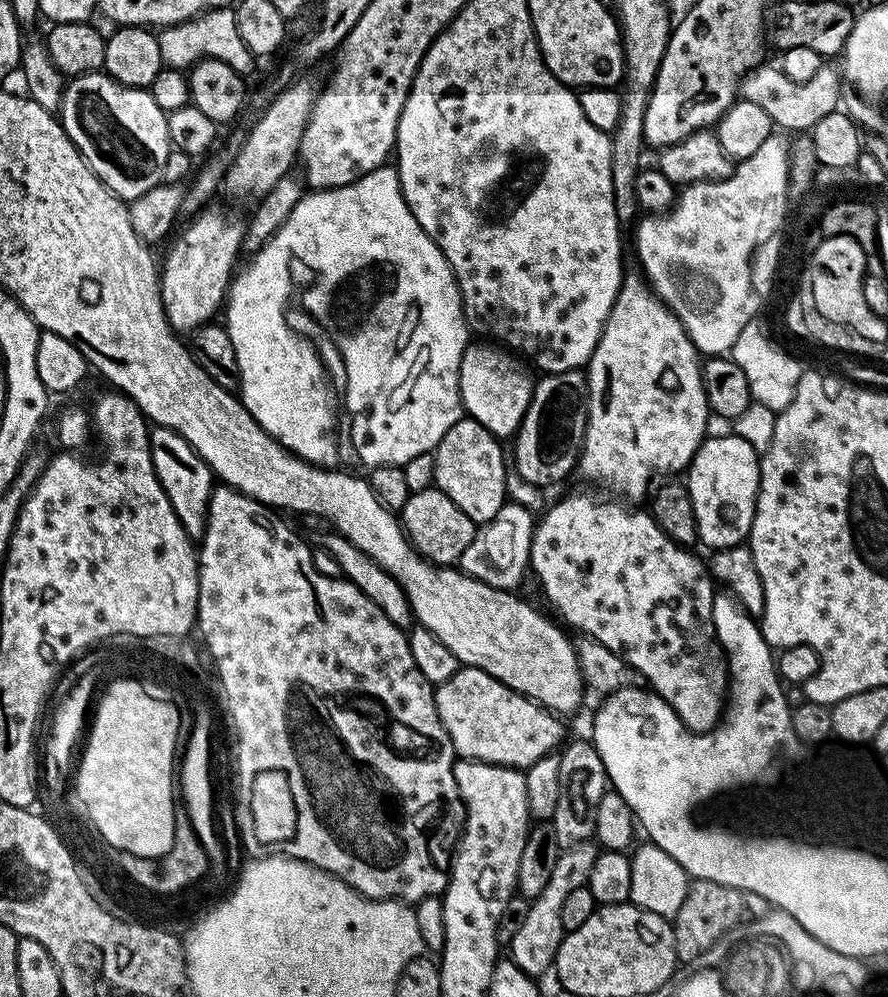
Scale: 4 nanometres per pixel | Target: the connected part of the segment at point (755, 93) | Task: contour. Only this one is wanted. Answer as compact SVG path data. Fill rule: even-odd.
M779 66L768 67L754 68L747 73L738 85L738 92L743 99L754 102L754 106L762 106L777 129L788 134L807 133L820 119L826 118L826 114L841 107L840 74L835 67L821 66L810 82L794 82L786 78Z

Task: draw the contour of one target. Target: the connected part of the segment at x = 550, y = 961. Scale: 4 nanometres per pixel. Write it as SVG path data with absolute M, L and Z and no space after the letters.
M592 842L576 844L573 848L563 849L558 862L554 862L554 871L550 874L550 882L546 882L546 890L542 890L542 894L531 897L526 922L522 922L522 927L518 929L518 934L514 934L510 945L510 951L512 951L510 959L527 976L540 978L547 968L549 971L555 965L558 946L566 935L562 926L562 905L566 903L570 890L578 890L587 885L588 875L597 855L597 845Z

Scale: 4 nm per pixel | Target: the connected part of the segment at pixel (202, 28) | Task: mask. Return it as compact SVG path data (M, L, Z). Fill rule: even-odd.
M231 7L209 8L193 20L171 24L159 33L159 38L162 58L169 68L188 70L199 60L205 59L226 62L226 66L230 66L235 72L248 74L254 63L251 50L246 46L246 42L242 42L242 37L238 34L236 13Z

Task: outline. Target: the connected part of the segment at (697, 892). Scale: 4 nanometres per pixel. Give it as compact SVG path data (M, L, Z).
M693 879L688 886L686 902L682 902L682 910L678 910L676 919L671 921L677 961L679 961L681 965L695 965L697 961L699 961L700 956L706 954L706 950L710 950L710 946L714 946L714 942L718 942L718 938L727 936L733 931L731 928L738 927L743 920L745 920L745 922L751 922L762 917L769 912L769 910L769 902L766 898L762 898L762 894L754 894L750 890L726 886L722 882Z

